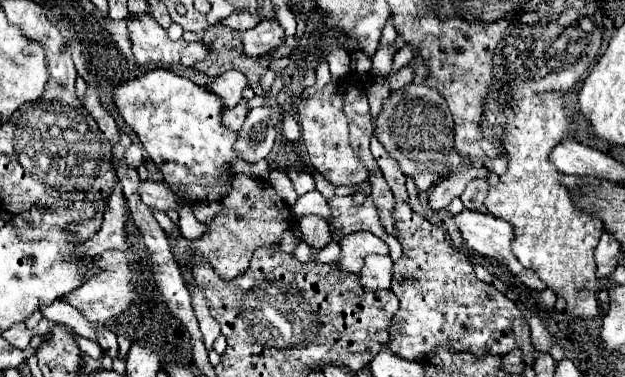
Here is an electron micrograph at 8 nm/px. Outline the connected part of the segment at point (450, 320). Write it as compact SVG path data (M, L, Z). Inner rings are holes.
M374 134L370 150L382 170L382 176L394 192L396 230L404 248L404 256L394 264L394 280L390 288L400 300L400 310L396 312L390 328L390 350L404 360L420 360L442 344L456 352L470 350L476 356L504 356L512 352L518 344L514 342L514 330L510 324L512 320L528 322L526 316L510 298L476 278L470 258L452 246L448 234L440 226L426 222L426 218L418 216L410 208L404 174Z

